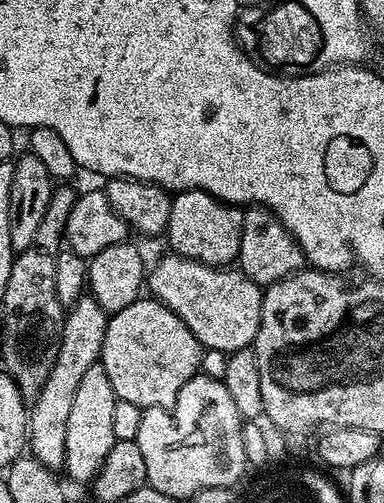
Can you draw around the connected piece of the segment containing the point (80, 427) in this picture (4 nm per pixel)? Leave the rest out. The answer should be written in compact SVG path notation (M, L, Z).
M97 362L86 370L78 391L74 394L74 403L70 405L70 418L66 422L66 458L63 471L68 472L72 480L84 486L91 485L100 474L100 467L106 462L106 454L116 445L114 438L113 415L116 405L114 386L106 375L103 363Z

